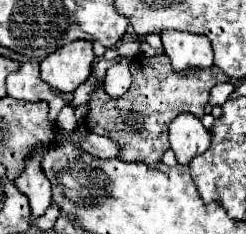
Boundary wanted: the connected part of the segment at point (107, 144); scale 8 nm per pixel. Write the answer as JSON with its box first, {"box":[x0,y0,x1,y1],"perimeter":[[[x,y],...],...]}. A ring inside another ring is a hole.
{"box":[81,133,119,159],"perimeter":[[[89,133],[81,143],[81,149],[85,149],[87,153],[99,157],[99,159],[113,159],[119,157],[119,145],[107,137],[97,137],[93,133]]]}

